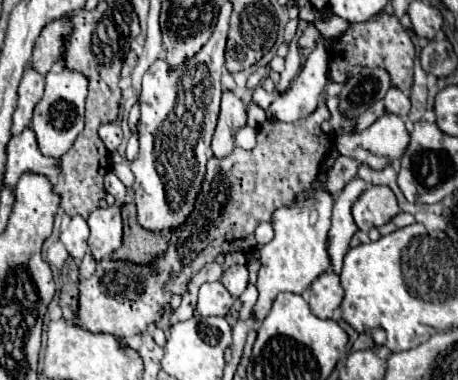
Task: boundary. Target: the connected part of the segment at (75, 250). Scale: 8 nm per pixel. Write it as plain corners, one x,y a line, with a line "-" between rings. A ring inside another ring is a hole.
73,216
69,226
61,232
61,242
77,262
81,262
87,252
87,238
89,238
89,226
83,216

